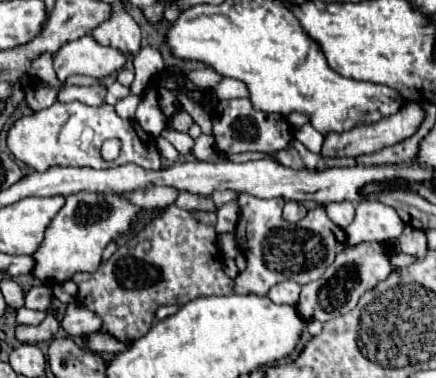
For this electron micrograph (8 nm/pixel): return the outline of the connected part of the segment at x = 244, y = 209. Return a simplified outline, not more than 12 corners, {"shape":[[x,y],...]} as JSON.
{"shape":[[240,194],[236,294],[318,280],[346,248],[324,206]]}

